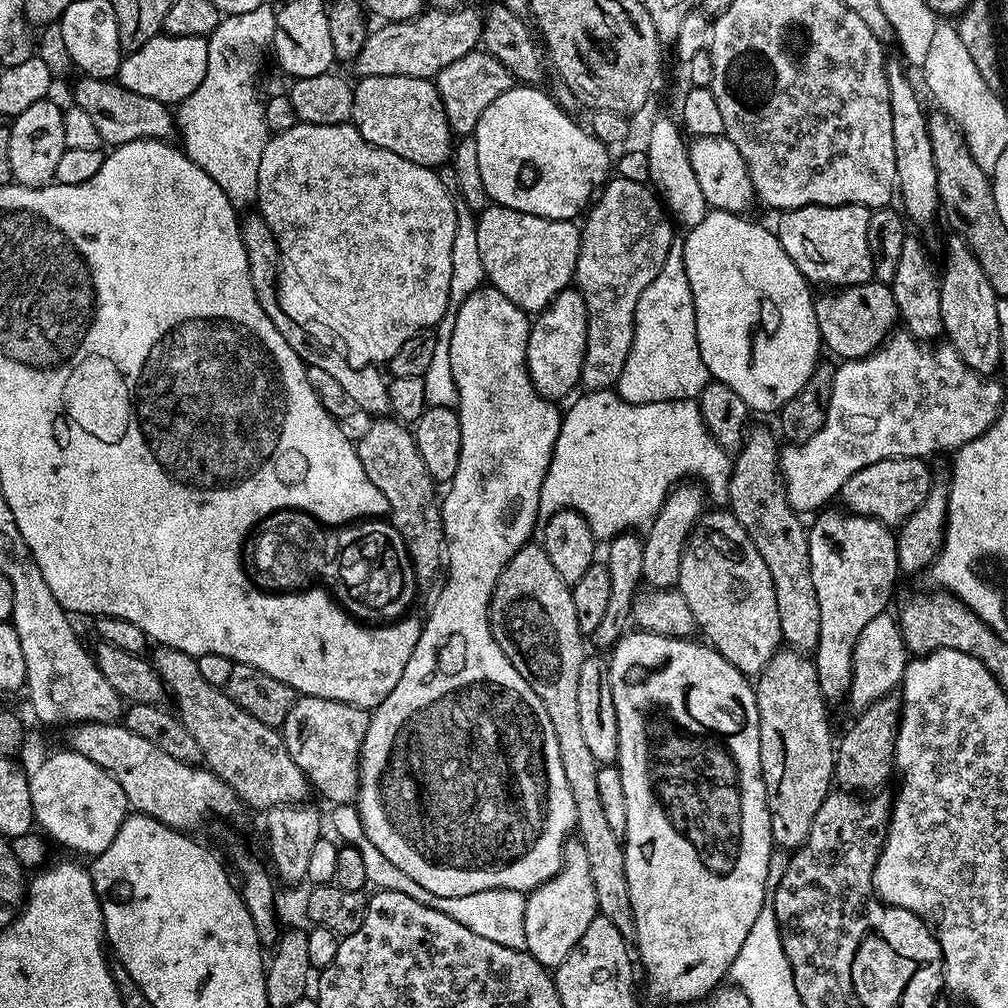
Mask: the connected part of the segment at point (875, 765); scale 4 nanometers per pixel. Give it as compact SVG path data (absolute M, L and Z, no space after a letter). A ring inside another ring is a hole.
M896 694L883 696L875 700L869 708L863 709L860 716L844 732L844 737L839 737L836 749L836 770L834 780L841 789L851 790L857 794L867 793L869 790L880 790L888 780L888 775L894 772L894 757L896 755L896 731L900 725L900 697Z

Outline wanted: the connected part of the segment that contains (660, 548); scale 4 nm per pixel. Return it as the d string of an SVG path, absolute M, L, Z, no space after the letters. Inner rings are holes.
M681 482L668 493L664 505L658 510L658 514L652 519L642 539L644 549L642 550L642 574L643 583L650 588L676 588L678 585L678 574L684 547L688 541L688 535L692 528L699 522L706 511L704 505L706 492L699 483Z

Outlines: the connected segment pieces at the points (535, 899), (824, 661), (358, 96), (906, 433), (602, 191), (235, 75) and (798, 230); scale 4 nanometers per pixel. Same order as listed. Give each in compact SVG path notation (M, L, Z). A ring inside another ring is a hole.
M578 838L564 844L564 861L558 874L527 893L525 902L526 951L549 970L555 970L566 954L574 950L586 926L598 915L594 898L594 881L590 879L590 862L586 859L586 846Z
M844 510L828 511L821 511L815 517L817 520L810 524L807 534L810 578L814 578L814 594L818 594L818 646L814 653L814 663L824 699L833 702L832 700L843 701L848 695L848 687L852 684L852 659L858 634L862 634L862 629L889 607L887 604L891 602L892 591L896 588L898 565L896 538L889 525L871 520L869 516L857 516Z
M361 76L355 82L357 84L352 88L354 110L351 123L356 125L358 134L362 134L366 142L398 154L398 158L406 158L406 162L414 162L418 166L426 166L433 170L439 170L451 161L454 133L448 127L439 90L432 80L405 76Z
M906 330L893 331L892 335L885 340L883 346L878 351L872 353L872 355L861 360L845 360L836 368L836 373L833 376L832 397L830 398L828 413L825 416L825 424L808 441L801 444L789 443L781 451L780 477L784 480L784 489L788 495L790 506L798 514L805 514L804 512L812 511L812 513L815 513L817 510L823 509L827 505L824 504L827 500L833 499L835 501L839 497L840 490L846 482L846 478L858 474L858 470L862 470L874 462L882 462L890 458L898 458L899 456L929 458L928 456L934 455L935 452L955 453L957 448L961 448L966 442L970 442L974 438L981 436L995 422L1000 413L1000 407L1004 403L1006 403L1004 388L996 381L996 378L980 376L974 370L970 370L970 366L966 366L966 362L962 362L958 350L954 350L952 344L947 342L915 340Z
M613 175L599 189L594 203L587 209L582 220L580 253L574 277L574 287L584 299L588 311L586 354L582 358L580 375L580 384L585 389L608 390L618 382L634 338L634 310L638 306L638 298L642 298L642 290L646 290L646 286L658 278L662 262L666 262L666 254L670 254L670 246L674 242L672 228L673 221L659 196L648 184L630 182L630 178L617 175Z
M266 2L256 6L246 14L225 15L218 27L207 37L207 72L202 85L194 90L186 99L177 105L175 123L182 134L184 151L193 162L214 182L218 183L233 207L242 208L246 204L253 205L256 201L258 167L262 151L268 145L270 133L265 122L264 105L258 96L256 78L260 70L260 58L255 53L266 42L273 43L277 28L277 9L272 3Z
M811 204L805 208L789 208L779 213L780 221L774 224L774 231L780 239L782 250L790 254L794 266L798 266L801 274L808 279L809 285L825 284L825 289L839 290L855 284L866 284L873 279L870 246L866 238L868 213L869 209L857 204L843 204L833 208Z

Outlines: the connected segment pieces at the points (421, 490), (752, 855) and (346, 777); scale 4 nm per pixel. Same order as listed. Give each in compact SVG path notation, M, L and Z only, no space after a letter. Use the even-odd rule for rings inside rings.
M395 418L373 419L362 438L355 441L356 453L362 462L362 470L366 470L366 478L382 490L391 523L403 534L417 581L424 585L442 572L442 553L446 548L444 523L440 517L438 492L436 496L437 481L432 480L426 466L422 466L422 454L418 454L415 435L404 428L407 427Z
M629 630L612 647L606 660L610 690L614 694L614 714L618 714L618 767L622 774L622 790L626 794L626 834L622 843L626 858L626 882L630 882L630 906L634 906L636 923L634 948L638 953L639 967L640 964L644 967L644 976L648 979L649 994L668 1004L692 1004L703 996L704 999L711 997L731 973L734 958L738 958L738 950L742 950L742 942L746 942L746 934L750 934L750 926L754 926L754 918L758 918L766 906L768 867L774 851L766 786L760 769L755 687L749 677L726 662L726 658L722 658L722 654L718 654L711 644L697 640Z
M300 696L290 706L282 725L282 735L290 758L298 762L309 785L320 796L329 800L329 805L351 804L360 787L360 747L368 729L369 713L353 704L337 700Z

